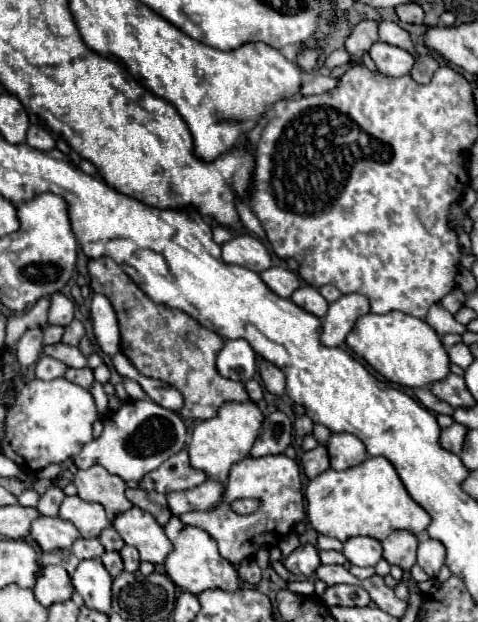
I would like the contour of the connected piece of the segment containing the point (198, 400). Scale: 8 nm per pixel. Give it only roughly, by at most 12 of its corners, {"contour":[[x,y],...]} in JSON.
{"contour":[[110,257],[90,289],[116,311],[122,353],[182,393],[182,417],[248,401],[216,371],[224,345],[156,305]]}

